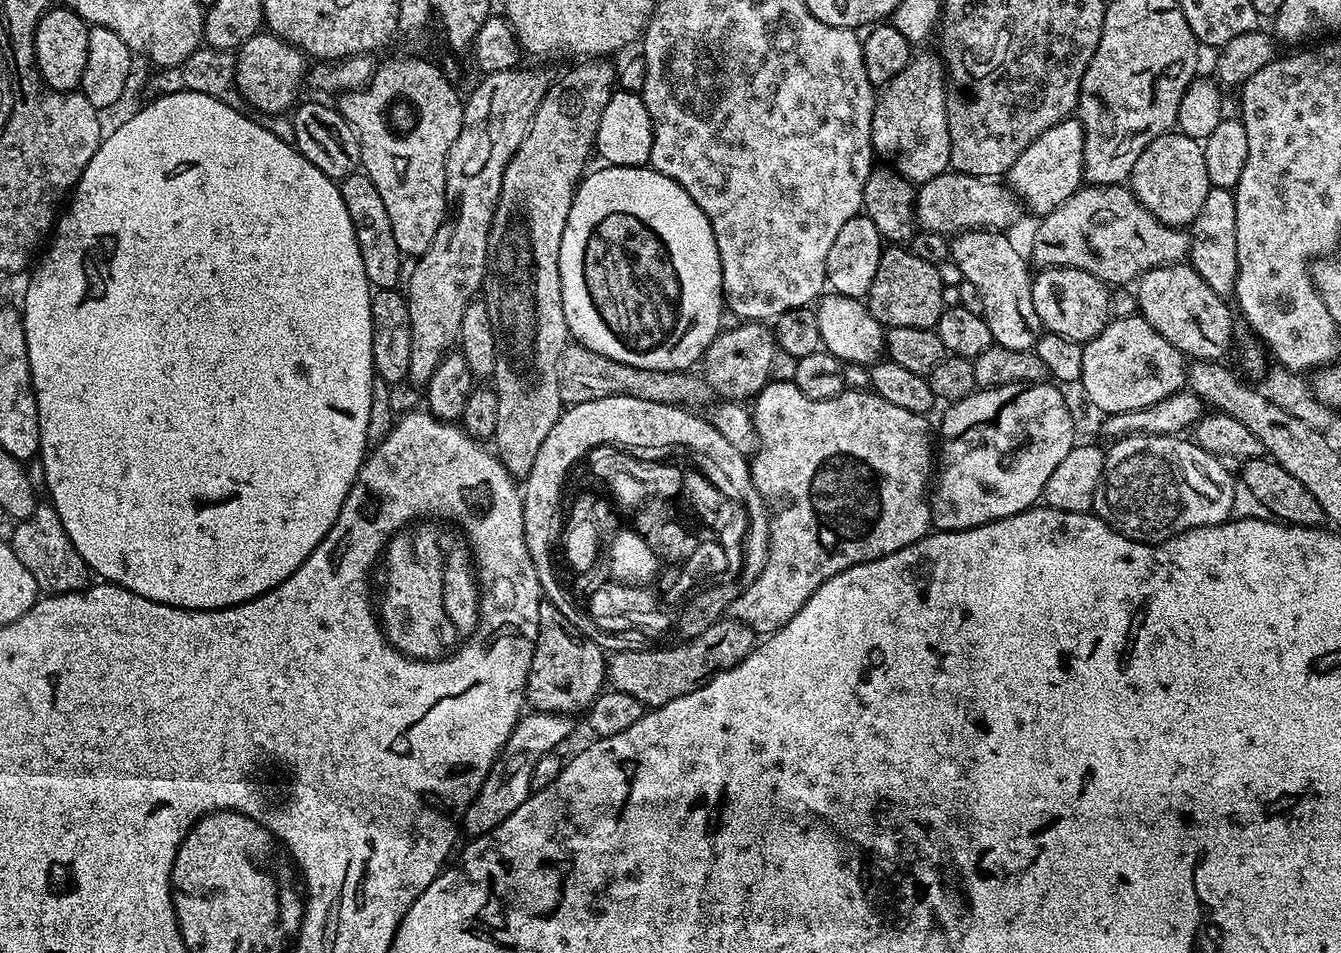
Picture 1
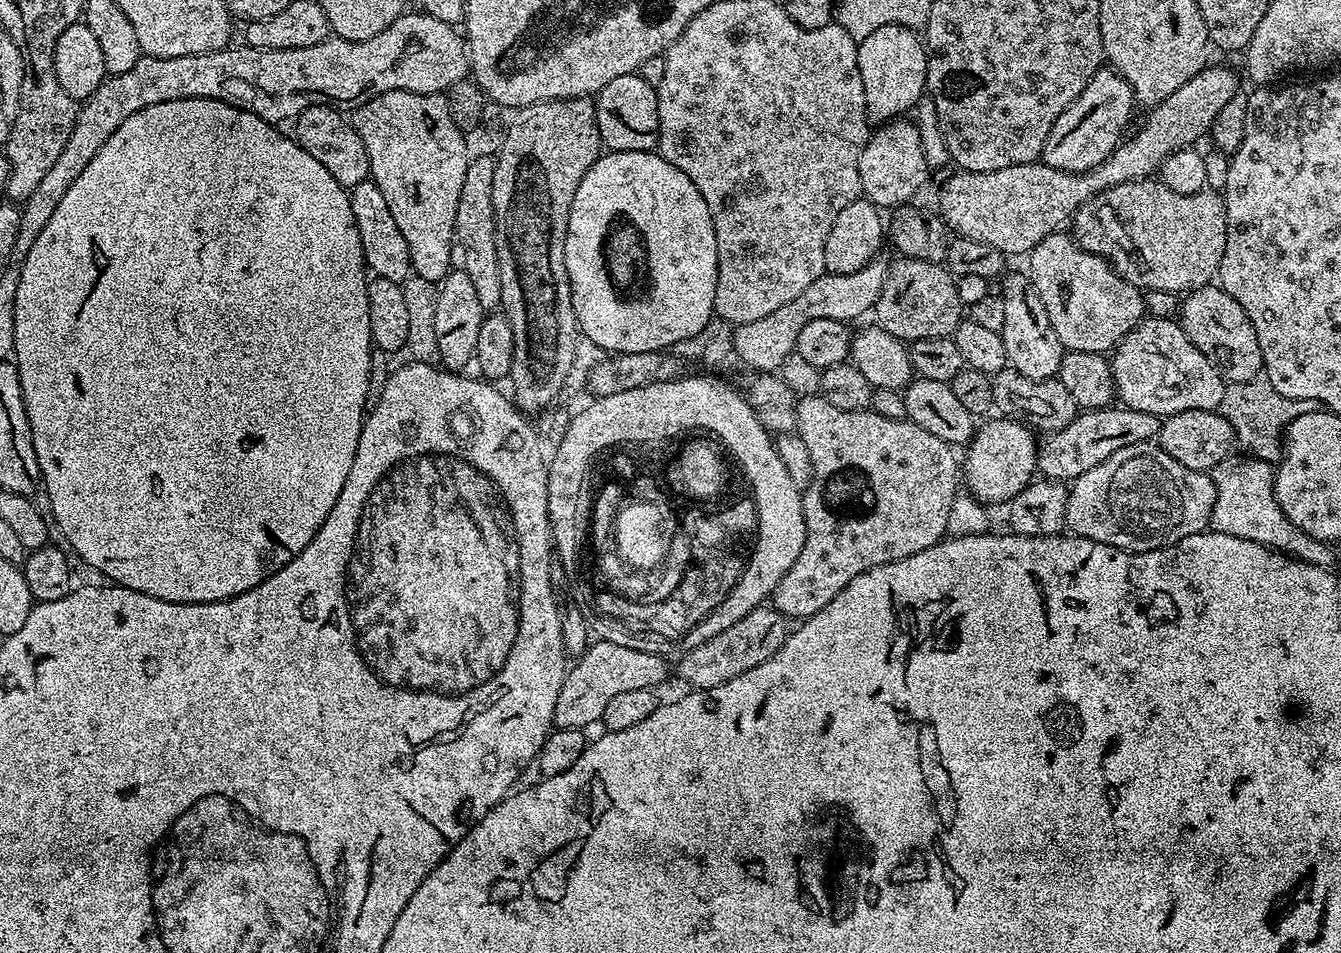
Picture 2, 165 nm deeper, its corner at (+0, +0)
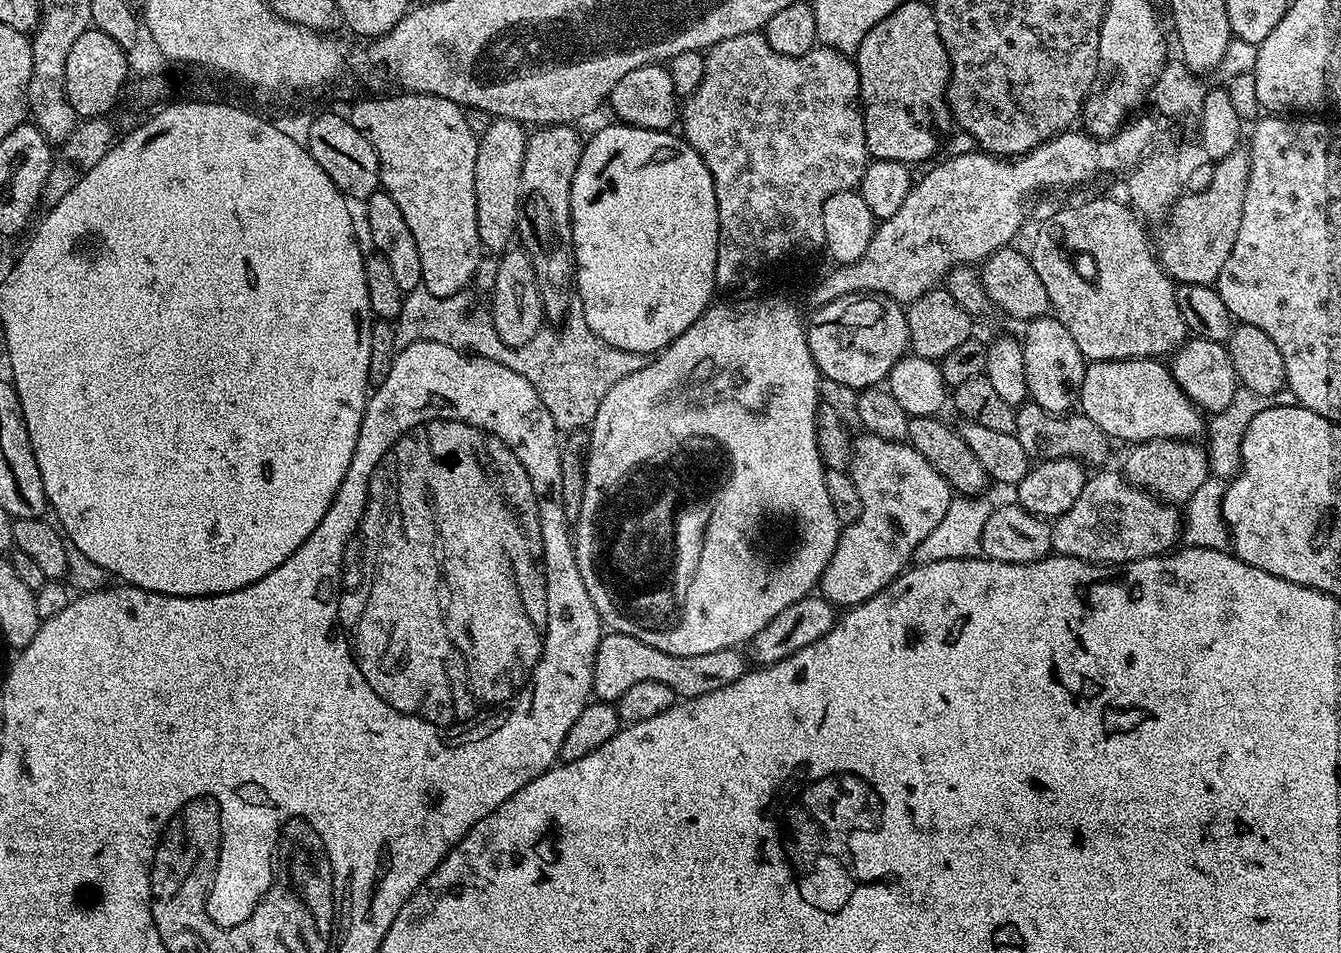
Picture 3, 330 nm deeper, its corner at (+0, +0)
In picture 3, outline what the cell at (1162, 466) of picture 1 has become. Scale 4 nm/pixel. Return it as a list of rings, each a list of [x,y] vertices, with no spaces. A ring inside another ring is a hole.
[[[1119,471],[1100,472],[1097,476],[1089,475],[1082,486],[1082,494],[1078,494],[1078,499],[1074,501],[1074,506],[1070,506],[1066,514],[1055,517],[1052,524],[1052,552],[1087,560],[1089,564],[1123,566],[1142,558],[1163,556],[1169,550],[1175,549],[1181,539],[1181,521],[1181,513],[1171,503],[1128,483]]]

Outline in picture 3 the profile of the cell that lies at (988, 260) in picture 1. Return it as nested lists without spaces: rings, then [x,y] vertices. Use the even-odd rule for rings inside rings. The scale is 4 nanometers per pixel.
[[[1055,315],[1038,317],[1027,325],[1028,333],[1022,336],[1024,361],[1026,362],[1026,386],[1031,403],[1042,406],[1042,410],[1064,414],[1077,403],[1082,390],[1082,378],[1086,361],[1082,350],[1074,346],[1074,337],[1068,333]]]

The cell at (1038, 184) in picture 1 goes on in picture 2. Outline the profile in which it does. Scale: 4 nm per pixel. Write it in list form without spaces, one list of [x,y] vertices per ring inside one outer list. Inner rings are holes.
[[[1111,67],[1095,72],[1082,94],[1060,115],[1044,143],[1043,163],[1063,172],[1089,172],[1094,170],[1122,143],[1124,127],[1132,120],[1134,97],[1132,88],[1123,76]]]

